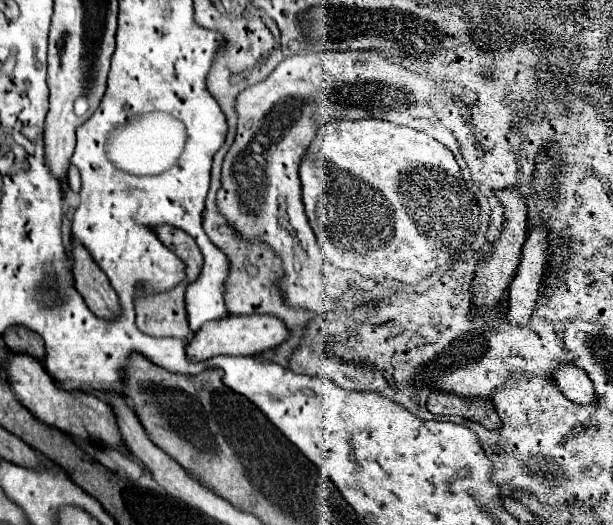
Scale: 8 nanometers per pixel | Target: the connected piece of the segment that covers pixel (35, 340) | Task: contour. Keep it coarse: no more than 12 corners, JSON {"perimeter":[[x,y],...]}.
{"perimeter":[[10,328],[4,344],[14,354],[44,360],[44,340],[28,328]]}

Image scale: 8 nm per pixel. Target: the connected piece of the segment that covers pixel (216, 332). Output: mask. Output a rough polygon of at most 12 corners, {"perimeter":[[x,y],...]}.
{"perimeter":[[266,314],[206,322],[186,344],[190,360],[256,356],[288,338]]}

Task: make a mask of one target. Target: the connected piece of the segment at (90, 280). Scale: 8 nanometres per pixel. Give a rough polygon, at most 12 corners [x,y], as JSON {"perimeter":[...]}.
{"perimeter":[[72,242],[74,288],[100,318],[116,320],[120,302],[90,254]]}

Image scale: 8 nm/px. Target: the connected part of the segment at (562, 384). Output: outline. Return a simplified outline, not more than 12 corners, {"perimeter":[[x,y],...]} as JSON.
{"perimeter":[[562,364],[554,380],[576,404],[592,404],[596,392],[588,374]]}

